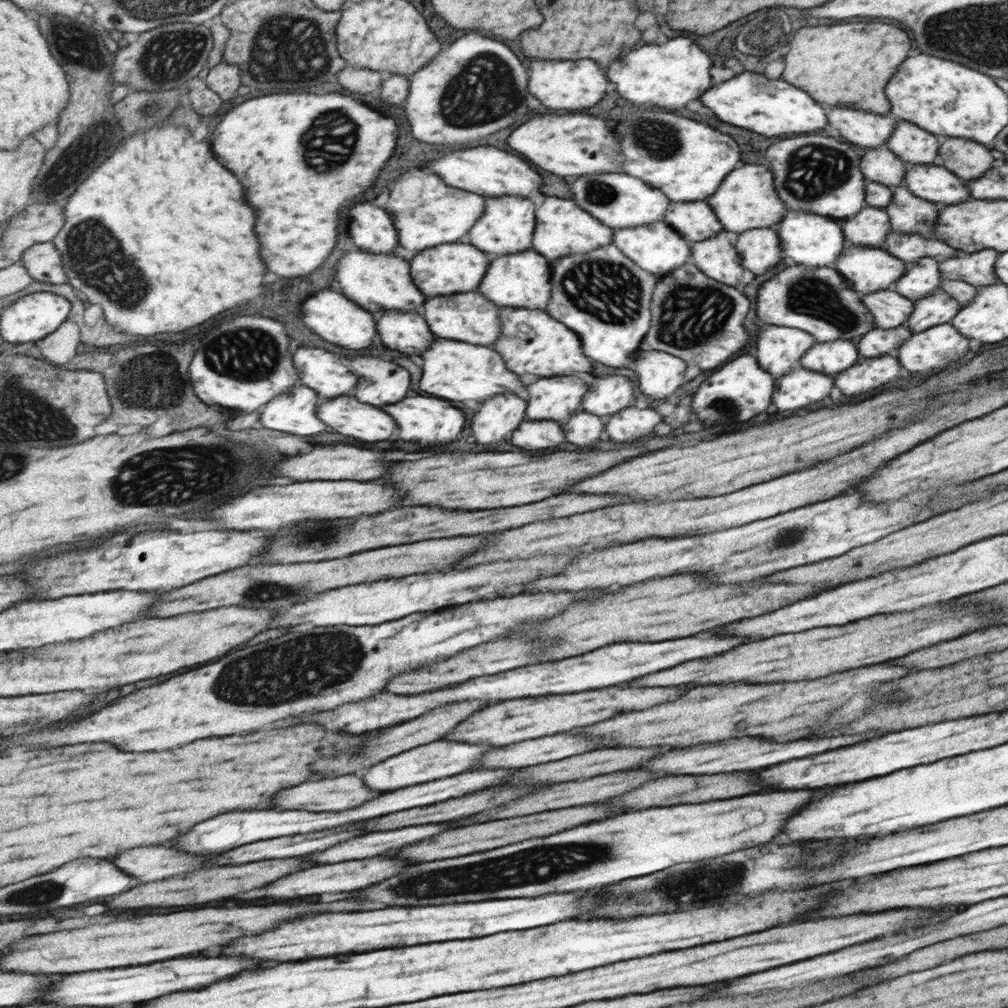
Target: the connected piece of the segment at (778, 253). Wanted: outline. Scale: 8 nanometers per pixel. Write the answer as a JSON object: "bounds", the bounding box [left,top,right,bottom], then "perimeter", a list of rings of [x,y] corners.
{"bounds":[736,228,782,276],"perimeter":[[[754,228],[739,234],[736,242],[746,270],[760,276],[782,260],[781,240],[774,228]]]}

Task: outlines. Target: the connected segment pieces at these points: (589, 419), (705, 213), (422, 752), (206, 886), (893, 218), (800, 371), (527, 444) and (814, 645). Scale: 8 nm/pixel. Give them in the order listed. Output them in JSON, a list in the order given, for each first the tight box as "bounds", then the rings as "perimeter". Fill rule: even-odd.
[{"bounds":[564,412,604,448],"perimeter":[[[588,412],[574,414],[564,426],[566,426],[566,438],[570,438],[570,444],[576,444],[580,448],[594,448],[604,430],[604,422],[600,420],[600,416],[594,416]]]},{"bounds":[664,201,724,243],"perimeter":[[[704,201],[672,202],[664,221],[691,243],[712,238],[724,229],[716,212]]]},{"bounds":[362,742,490,792],"perimeter":[[[432,742],[432,744],[418,746],[414,750],[408,750],[404,754],[398,754],[394,758],[388,758],[386,762],[380,762],[380,764],[368,768],[366,774],[362,776],[362,780],[366,782],[366,786],[370,790],[382,790],[382,792],[398,790],[398,788],[406,788],[406,786],[414,786],[414,784],[422,784],[422,782],[430,782],[430,780],[466,772],[488,750],[490,750],[490,746],[470,746],[470,744],[460,744],[460,742]]]},{"bounds":[108,858,314,908],"perimeter":[[[284,858],[284,860],[268,860],[268,862],[254,862],[254,864],[244,864],[244,866],[222,866],[222,868],[208,868],[208,870],[198,870],[192,874],[180,874],[162,882],[152,882],[152,884],[142,884],[126,894],[120,894],[112,900],[108,900],[108,906],[114,908],[146,908],[146,906],[188,906],[188,904],[204,904],[204,902],[214,902],[222,898],[236,896],[240,892],[250,892],[256,888],[262,888],[266,884],[272,884],[288,874],[312,868],[314,864],[304,860],[304,858]]]},{"bounds":[886,183,939,236],"perimeter":[[[904,183],[893,188],[893,199],[886,210],[892,230],[915,232],[921,236],[928,236],[928,232],[934,230],[934,222],[939,217],[937,203],[912,194]]]},{"bounds":[773,366,834,410],"perimeter":[[[802,366],[781,377],[775,377],[776,392],[773,401],[778,410],[802,410],[828,398],[834,378]]]},{"bounds":[512,422,564,450],"perimeter":[[[522,422],[522,430],[514,434],[512,444],[524,448],[524,450],[546,450],[546,448],[556,448],[564,444],[564,432],[558,422]]]},{"bounds":[626,602,988,686],"perimeter":[[[950,602],[938,606],[924,606],[922,610],[888,614],[888,618],[874,616],[862,622],[852,622],[850,626],[830,626],[826,630],[806,630],[802,634],[780,634],[778,638],[766,638],[738,646],[730,654],[718,654],[718,658],[702,658],[698,662],[686,662],[686,666],[676,666],[674,670],[664,670],[662,674],[650,674],[650,678],[638,678],[638,682],[628,682],[626,686],[690,686],[690,684],[728,684],[728,682],[798,682],[828,676],[832,672],[844,672],[850,668],[870,666],[884,660],[906,656],[914,650],[938,644],[942,640],[952,640],[968,630],[982,628],[988,624],[988,610],[954,610]]]}]

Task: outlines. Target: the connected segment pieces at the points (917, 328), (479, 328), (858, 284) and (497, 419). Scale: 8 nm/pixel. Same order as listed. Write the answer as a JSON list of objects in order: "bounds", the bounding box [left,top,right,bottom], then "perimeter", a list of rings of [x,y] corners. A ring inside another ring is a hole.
[{"bounds":[905,289,961,332],"perimeter":[[[938,289],[932,296],[915,301],[914,310],[905,325],[913,332],[924,332],[951,322],[961,312],[961,307],[953,295]]]},{"bounds":[420,291,501,346],"perimeter":[[[476,291],[470,294],[454,294],[454,296],[442,296],[442,298],[426,298],[421,306],[420,313],[438,334],[437,338],[454,338],[462,342],[474,342],[478,346],[493,346],[500,338],[501,310],[485,295]]]},{"bounds":[833,242,908,295],"perimeter":[[[847,242],[833,268],[844,275],[854,290],[866,295],[891,288],[901,280],[908,265],[884,247],[858,246]]]},{"bounds":[472,394,526,450],"perimeter":[[[502,394],[484,402],[478,414],[472,420],[472,434],[478,444],[484,444],[488,450],[496,448],[500,440],[508,438],[524,420],[526,402],[514,394]]]}]

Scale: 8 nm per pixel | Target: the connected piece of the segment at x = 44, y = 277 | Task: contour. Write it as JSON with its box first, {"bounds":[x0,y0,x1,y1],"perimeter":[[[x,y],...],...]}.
{"bounds":[25,241,69,284],"perimeter":[[[54,241],[37,244],[25,252],[26,268],[34,278],[52,284],[69,282],[69,276],[64,266],[63,252]]]}

